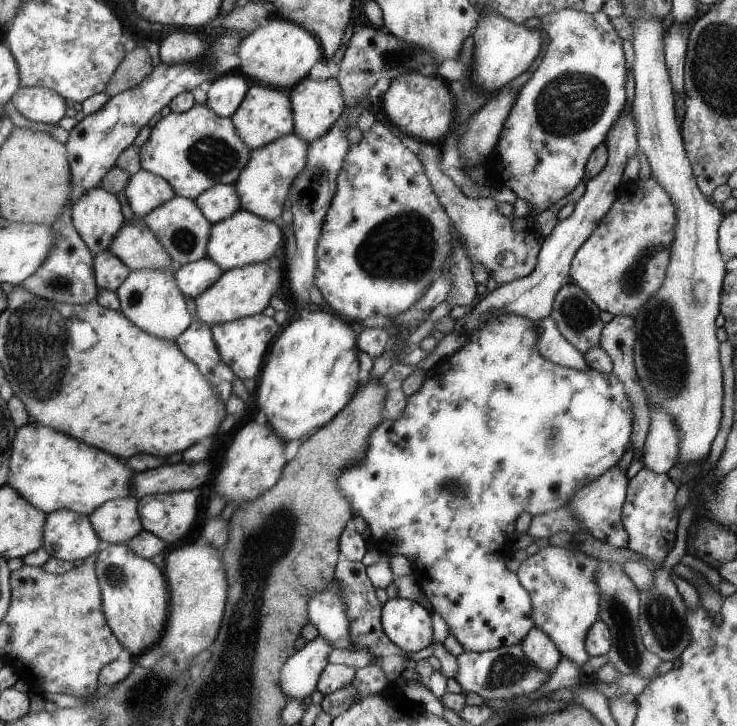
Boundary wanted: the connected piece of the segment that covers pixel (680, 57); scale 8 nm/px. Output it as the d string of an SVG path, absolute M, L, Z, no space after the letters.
M672 23L664 33L664 60L668 67L669 82L672 83L673 94L683 94L683 68L687 50L689 30L687 26Z

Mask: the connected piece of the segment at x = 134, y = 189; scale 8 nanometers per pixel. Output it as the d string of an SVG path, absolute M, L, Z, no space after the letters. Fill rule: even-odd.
M139 169L139 172L130 175L123 188L123 195L131 212L142 218L152 212L156 206L163 205L173 198L176 192L164 178Z

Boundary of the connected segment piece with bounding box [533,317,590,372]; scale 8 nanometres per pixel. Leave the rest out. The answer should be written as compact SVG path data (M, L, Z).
M551 317L534 320L533 332L535 332L533 337L535 346L541 358L565 368L581 370L581 372L590 370L587 362L583 360L582 353L565 340Z

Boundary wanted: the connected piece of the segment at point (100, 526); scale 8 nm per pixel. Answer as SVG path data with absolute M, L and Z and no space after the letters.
M136 497L114 498L97 506L88 518L101 541L125 543L141 532L140 501Z

